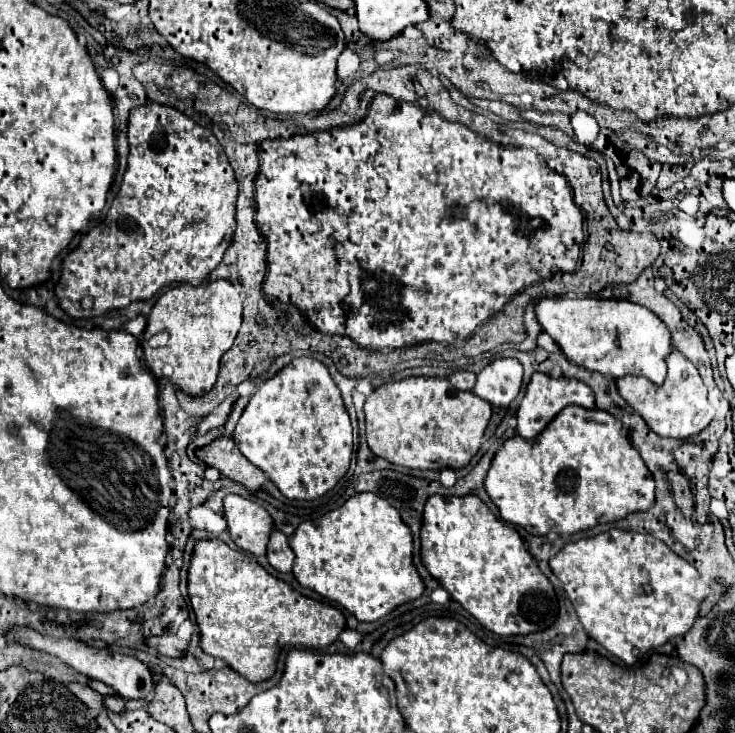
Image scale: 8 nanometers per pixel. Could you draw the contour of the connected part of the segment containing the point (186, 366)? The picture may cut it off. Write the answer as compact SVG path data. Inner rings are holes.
M229 279L207 281L197 287L183 283L165 291L151 309L144 334L145 369L155 373L155 377L161 377L161 367L171 365L173 385L189 395L205 395L211 391L217 379L219 359L225 351L231 349L233 339L241 327L241 311L241 291ZM158 333L159 336L153 336Z

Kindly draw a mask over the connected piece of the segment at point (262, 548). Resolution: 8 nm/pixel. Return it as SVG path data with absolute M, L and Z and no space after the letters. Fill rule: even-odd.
M229 493L223 499L223 507L225 521L235 545L253 557L265 555L269 533L273 529L271 515L255 501L235 493Z

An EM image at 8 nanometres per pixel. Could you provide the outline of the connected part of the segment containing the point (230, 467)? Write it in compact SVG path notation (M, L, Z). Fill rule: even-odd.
M217 437L213 443L195 451L195 455L209 467L215 467L223 477L245 485L247 489L259 489L265 483L261 469L251 465L231 437Z

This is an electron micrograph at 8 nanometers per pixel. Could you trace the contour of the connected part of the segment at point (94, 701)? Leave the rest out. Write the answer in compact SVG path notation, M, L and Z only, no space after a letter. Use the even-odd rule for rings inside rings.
M69 683L67 685L71 693L75 693L89 709L97 709L101 711L103 709L103 695L93 691L89 685L83 685L83 683Z

